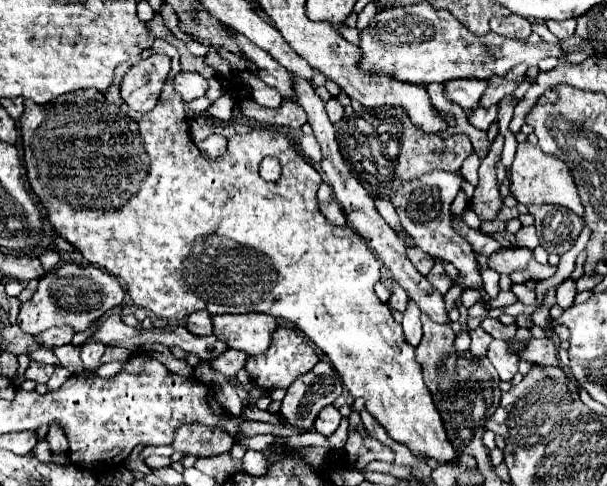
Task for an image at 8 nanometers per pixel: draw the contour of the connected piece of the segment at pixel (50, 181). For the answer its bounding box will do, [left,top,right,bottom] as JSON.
[19,40,459,464]

